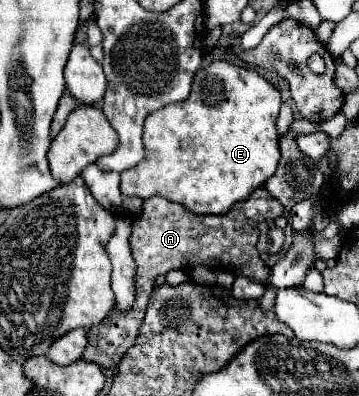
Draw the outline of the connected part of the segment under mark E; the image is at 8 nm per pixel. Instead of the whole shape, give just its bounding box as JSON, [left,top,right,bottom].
[121,61,281,215]

